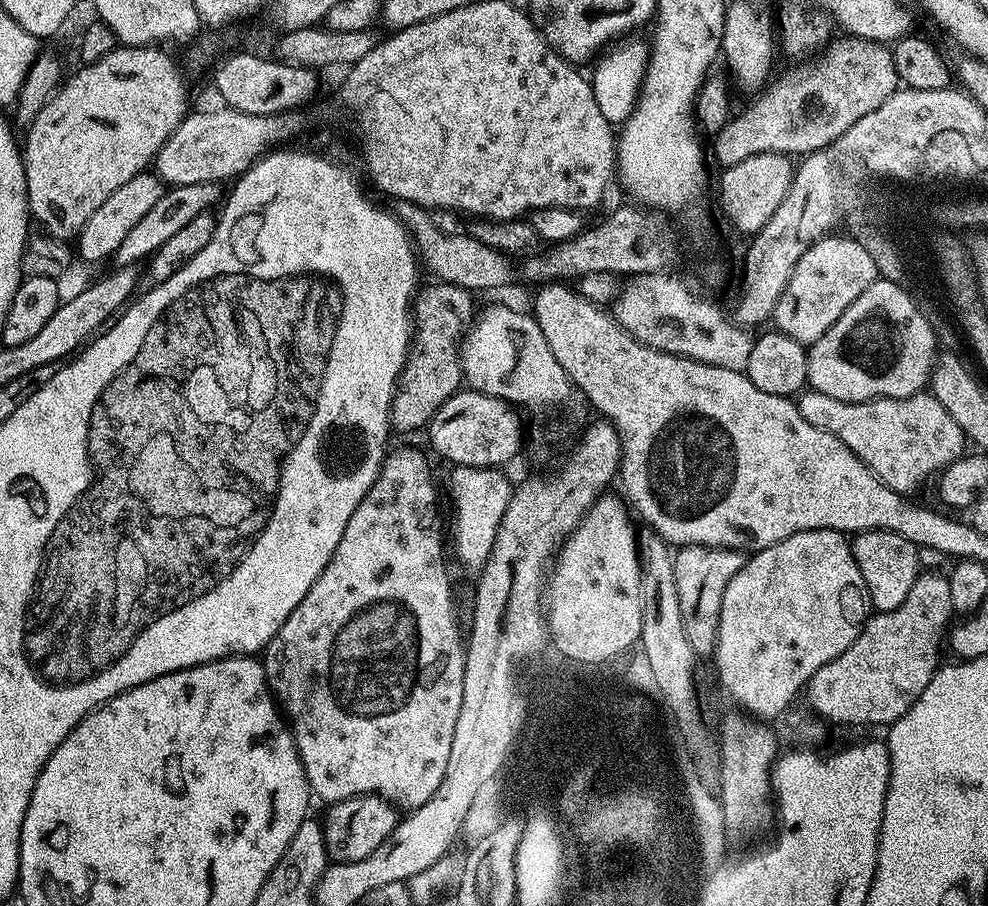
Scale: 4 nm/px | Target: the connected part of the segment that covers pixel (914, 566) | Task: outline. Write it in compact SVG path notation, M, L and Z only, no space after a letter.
M877 528L855 533L850 543L854 562L858 562L858 570L862 570L862 582L866 582L871 607L876 612L889 612L902 606L902 602L906 602L906 594L910 594L910 586L914 586L916 577L922 572L920 553L916 545L902 538L902 534Z

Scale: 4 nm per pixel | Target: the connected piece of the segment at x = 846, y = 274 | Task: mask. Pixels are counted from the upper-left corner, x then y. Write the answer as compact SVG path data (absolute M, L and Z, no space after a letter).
M829 234L822 237L794 266L790 278L786 282L786 290L776 303L774 313L775 331L794 338L805 346L811 346L838 322L838 318L866 290L875 282L876 267L874 258L866 252L865 247L854 242L847 234Z

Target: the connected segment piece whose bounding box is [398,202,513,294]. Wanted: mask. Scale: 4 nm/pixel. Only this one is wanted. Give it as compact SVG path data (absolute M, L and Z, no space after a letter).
M401 203L398 215L405 228L408 229L414 247L422 261L423 267L433 272L437 281L446 284L456 284L460 288L466 288L473 294L484 292L487 288L500 288L512 280L513 261L502 252L483 245L467 234L459 236L456 232L443 232L429 213L419 204Z

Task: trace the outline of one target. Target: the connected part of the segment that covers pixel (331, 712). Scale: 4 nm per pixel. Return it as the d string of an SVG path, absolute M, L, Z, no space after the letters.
M400 448L397 452L395 450L389 451L385 455L384 465L380 467L380 473L374 482L374 486L370 488L366 498L362 498L358 510L354 510L354 514L350 516L350 522L346 522L346 530L342 534L342 542L338 542L338 550L334 550L330 562L326 562L326 570L322 570L322 574L318 574L314 586L310 586L310 590L306 590L306 598L302 598L302 602L298 602L298 606L294 606L290 618L286 618L286 622L282 622L278 634L274 634L272 641L264 647L262 663L264 665L264 673L268 679L268 689L271 690L277 705L282 709L283 715L291 727L292 734L296 738L296 749L300 755L301 762L304 763L308 786L312 789L312 795L317 801L328 800L327 802L335 802L337 800L349 800L351 796L374 795L383 796L385 800L392 801L401 809L404 807L406 808L404 810L413 810L422 807L434 794L434 790L438 790L438 786L442 786L442 778L446 774L446 761L450 759L450 746L454 746L454 725L458 722L458 714L462 710L462 682L464 681L466 644L462 639L462 632L460 636L460 624L456 621L456 608L452 605L452 584L448 581L448 568L444 565L444 544L440 541L439 530L432 528L432 515L436 512L436 508L432 503L435 500L436 488L432 485L431 474L428 473L427 458L416 448Z

